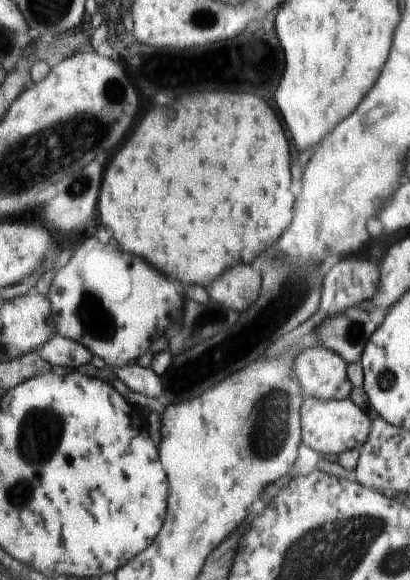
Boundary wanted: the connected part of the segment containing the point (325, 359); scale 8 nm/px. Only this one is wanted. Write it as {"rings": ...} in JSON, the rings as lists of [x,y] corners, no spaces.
{"rings":[[[325,347],[305,349],[293,359],[306,396],[321,400],[343,400],[351,394],[344,357]]]}

